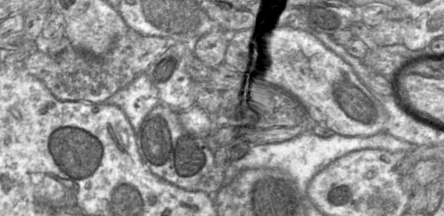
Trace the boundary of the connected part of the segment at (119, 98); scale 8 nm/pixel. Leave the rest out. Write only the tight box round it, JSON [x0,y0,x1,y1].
[104,73,159,133]

